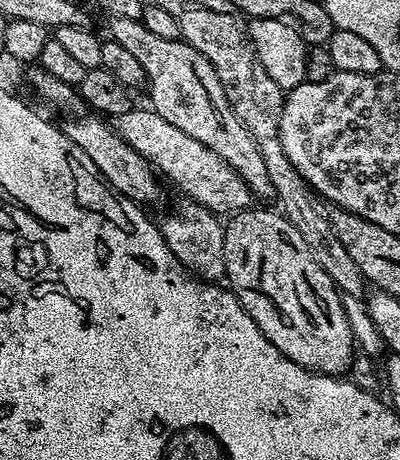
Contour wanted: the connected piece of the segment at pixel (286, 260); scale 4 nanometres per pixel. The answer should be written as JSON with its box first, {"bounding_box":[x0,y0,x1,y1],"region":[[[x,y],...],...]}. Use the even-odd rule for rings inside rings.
{"bounding_box":[223,206,356,377],"region":[[[251,206],[227,219],[223,238],[227,285],[242,304],[244,311],[258,324],[259,330],[268,342],[274,344],[288,359],[316,373],[332,377],[343,375],[353,354],[356,354],[356,345],[343,308],[341,294],[330,280],[330,276],[315,260],[309,244],[299,235],[298,228],[290,224],[283,213],[273,210]]]}

